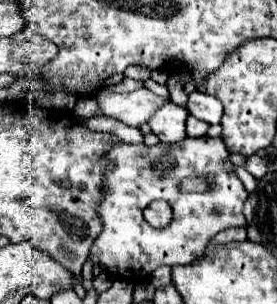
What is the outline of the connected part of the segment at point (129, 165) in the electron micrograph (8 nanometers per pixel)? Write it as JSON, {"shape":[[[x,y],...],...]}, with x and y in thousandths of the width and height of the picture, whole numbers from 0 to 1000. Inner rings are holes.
{"shape":[[[675,451],[646,477],[596,477],[574,470],[560,484],[523,477],[458,477],[422,470],[394,516],[415,530],[415,556],[379,576],[379,648],[357,674],[357,707],[372,727],[372,760],[336,799],[318,852],[336,865],[372,872],[386,891],[415,905],[444,905],[480,891],[502,918],[531,918],[567,878],[581,872],[675,872],[704,852],[718,852],[747,813],[747,799],[805,753],[827,747],[884,747],[877,714],[877,668],[892,655],[892,628],[870,609],[863,582],[841,563],[819,563],[816,533],[827,533],[827,497],[798,451],[718,451],[690,457]],[[762,576],[762,648],[740,648],[726,635],[682,635],[661,641],[646,628],[646,602],[668,582],[755,582]],[[552,655],[596,655],[625,688],[625,720],[596,753],[560,753],[523,734],[516,688]]]}

